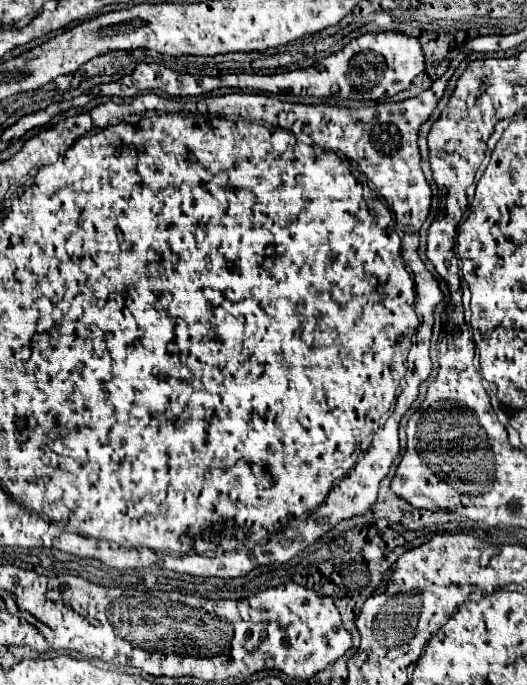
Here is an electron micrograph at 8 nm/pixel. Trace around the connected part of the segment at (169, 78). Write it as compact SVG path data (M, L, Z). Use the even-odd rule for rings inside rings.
M141 63L133 71L133 75L125 75L115 83L99 85L101 95L117 95L117 97L131 97L145 89L161 89L173 97L193 97L201 95L201 77L181 75L159 65Z

